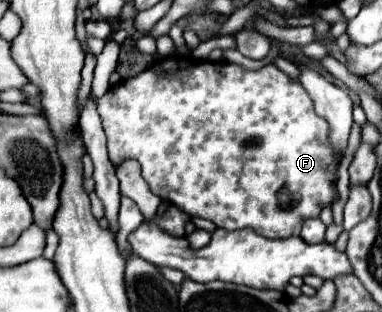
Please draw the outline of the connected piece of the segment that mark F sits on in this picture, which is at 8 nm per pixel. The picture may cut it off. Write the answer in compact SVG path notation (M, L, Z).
M168 56L158 62L154 62L150 68L144 72L122 80L120 84L112 86L102 100L98 100L98 114L102 118L102 126L108 138L108 154L110 162L114 166L120 166L128 158L136 158L142 164L142 178L148 182L150 190L162 198L164 202L172 202L178 208L182 208L190 216L206 218L214 222L218 228L224 230L242 230L242 228L252 228L256 234L264 238L288 238L288 236L298 236L302 222L308 218L318 218L322 208L330 206L336 198L336 180L338 180L338 158L334 158L334 150L330 150L330 140L328 132L330 126L326 126L324 118L320 118L314 112L314 102L306 94L300 82L292 80L288 74L278 70L274 64L266 64L260 70L244 70L238 64L228 64L228 62L200 62L200 60L190 60L190 58L180 58L180 56Z

